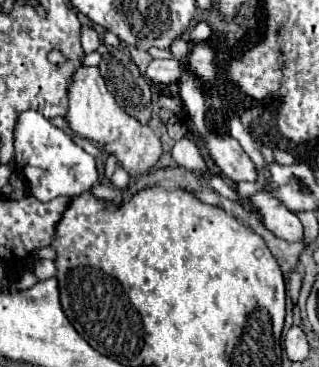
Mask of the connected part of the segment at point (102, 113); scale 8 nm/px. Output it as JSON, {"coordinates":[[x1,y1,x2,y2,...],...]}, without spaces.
{"coordinates":[[79,66,71,74,71,82,67,86,67,98,69,98,67,122,77,136,89,138,107,154,117,154,119,164,125,166,125,170,131,176,145,174,149,168,155,166,155,162,161,156,159,138,153,134,153,130,149,126,145,126,137,118,129,116,117,104,115,96,107,90,107,84,97,66]]}

